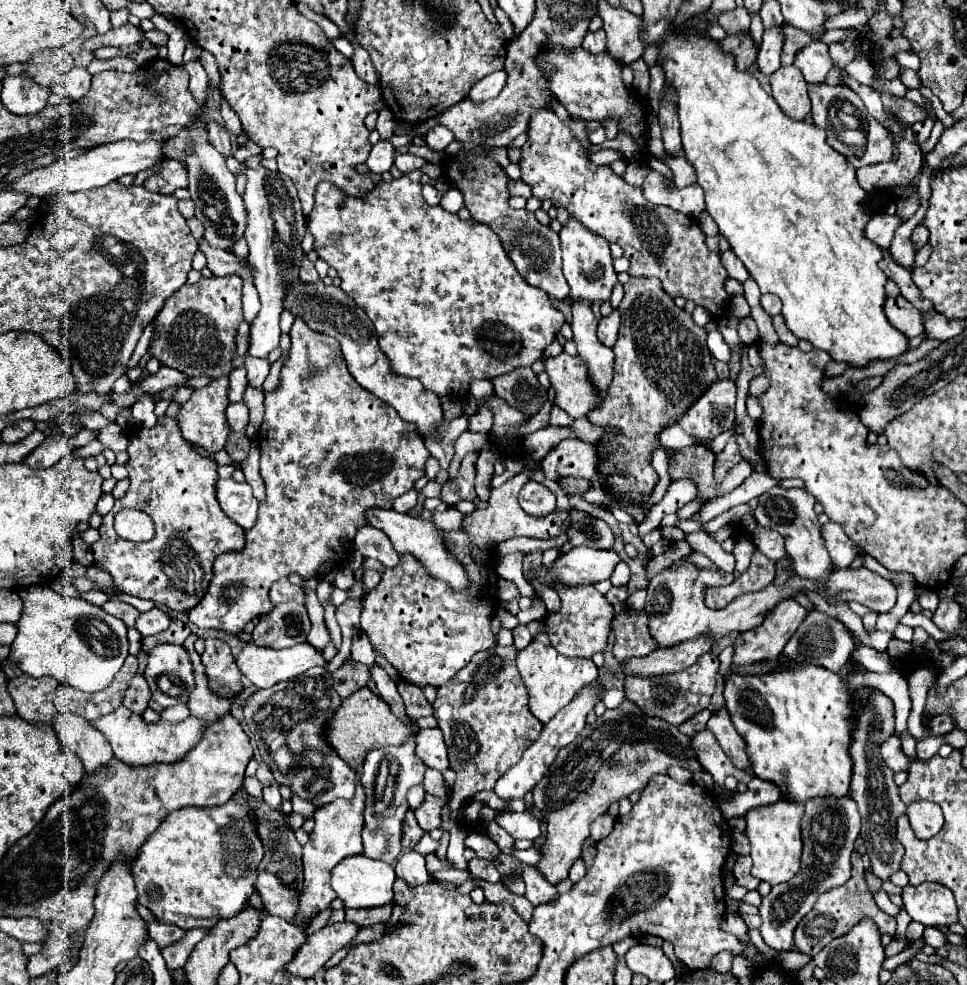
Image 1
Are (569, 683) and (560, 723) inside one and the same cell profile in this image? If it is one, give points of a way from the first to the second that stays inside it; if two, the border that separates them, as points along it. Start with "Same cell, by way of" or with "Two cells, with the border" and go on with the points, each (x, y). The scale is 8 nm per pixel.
Two cells, with the border (544, 725), (557, 712), (560, 712), (561, 708), (568, 706), (569, 702), (576, 698), (576, 695), (583, 686), (590, 684), (601, 676)

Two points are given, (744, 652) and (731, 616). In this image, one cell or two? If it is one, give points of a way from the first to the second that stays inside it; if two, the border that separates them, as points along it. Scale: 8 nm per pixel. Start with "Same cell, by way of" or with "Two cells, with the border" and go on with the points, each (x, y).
Two cells, with the border (740, 633), (760, 626), (761, 622), (764, 622), (764, 619), (767, 617), (767, 614), (775, 608), (777, 602), (793, 597)

